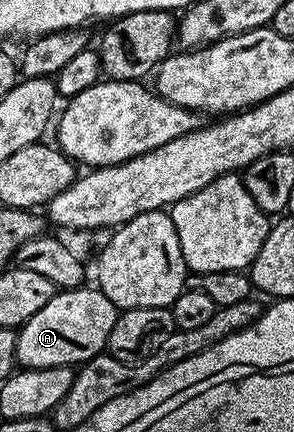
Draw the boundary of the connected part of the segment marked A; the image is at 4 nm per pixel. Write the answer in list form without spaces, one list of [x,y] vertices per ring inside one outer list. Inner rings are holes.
[[[84,284],[75,290],[60,289],[49,302],[23,323],[17,332],[16,363],[26,368],[53,366],[78,367],[107,349],[109,332],[117,317],[117,308],[97,288]]]

